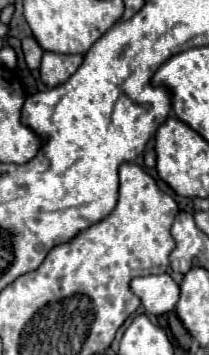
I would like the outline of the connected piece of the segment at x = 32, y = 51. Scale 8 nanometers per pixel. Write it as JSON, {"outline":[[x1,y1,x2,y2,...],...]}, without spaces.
{"outline":[[32,36,22,40,22,50,24,50,24,58,26,58,28,68,30,68,30,70,36,70,36,68,40,66,40,60,42,60,44,50,36,44,36,40,34,40]]}

